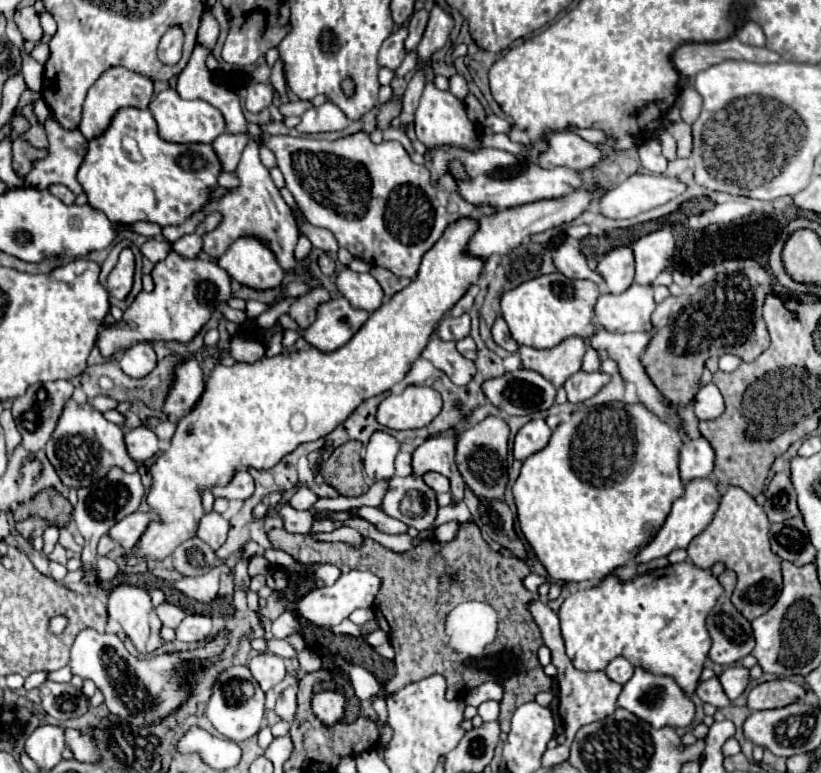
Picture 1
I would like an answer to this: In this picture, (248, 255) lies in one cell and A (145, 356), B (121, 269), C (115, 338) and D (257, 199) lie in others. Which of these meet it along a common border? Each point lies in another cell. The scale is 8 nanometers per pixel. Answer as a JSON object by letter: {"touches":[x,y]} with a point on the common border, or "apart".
{"A":"apart","B":"apart","C":{"touches":[223,269]},"D":{"touches":[257,240]}}

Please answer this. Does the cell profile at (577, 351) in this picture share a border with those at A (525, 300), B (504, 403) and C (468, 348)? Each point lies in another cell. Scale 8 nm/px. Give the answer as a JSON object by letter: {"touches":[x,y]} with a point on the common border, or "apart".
{"A":{"touches":[555,345]},"B":{"touches":[542,375]},"C":"apart"}

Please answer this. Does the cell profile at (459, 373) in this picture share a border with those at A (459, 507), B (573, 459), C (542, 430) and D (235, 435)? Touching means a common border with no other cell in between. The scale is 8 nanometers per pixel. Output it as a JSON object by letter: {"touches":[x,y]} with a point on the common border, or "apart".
{"A":"apart","B":"apart","C":"apart","D":{"touches":[427,343]}}

